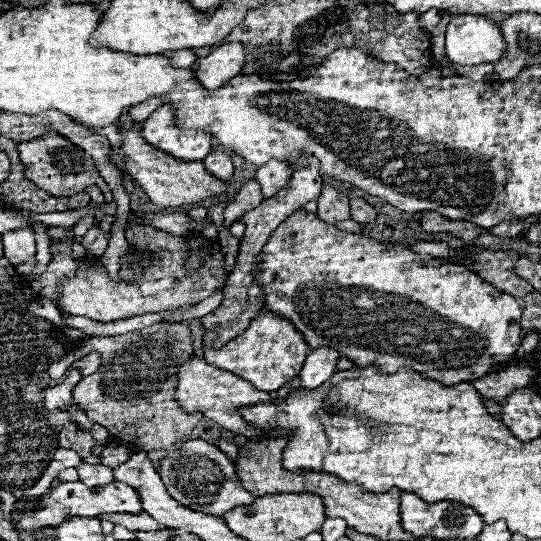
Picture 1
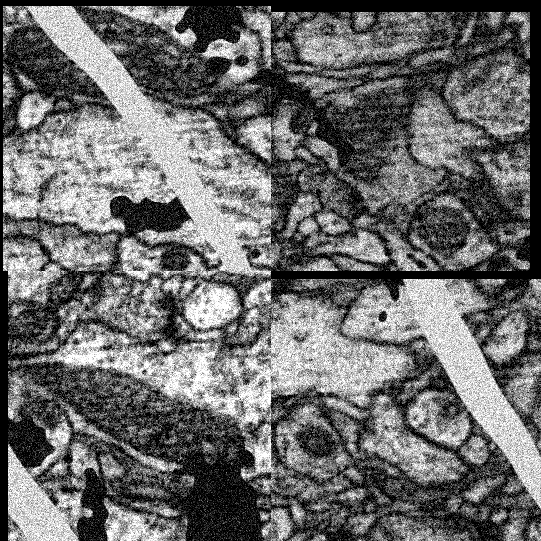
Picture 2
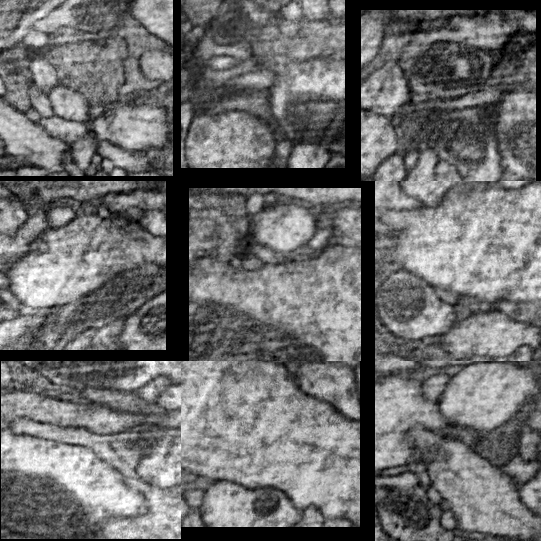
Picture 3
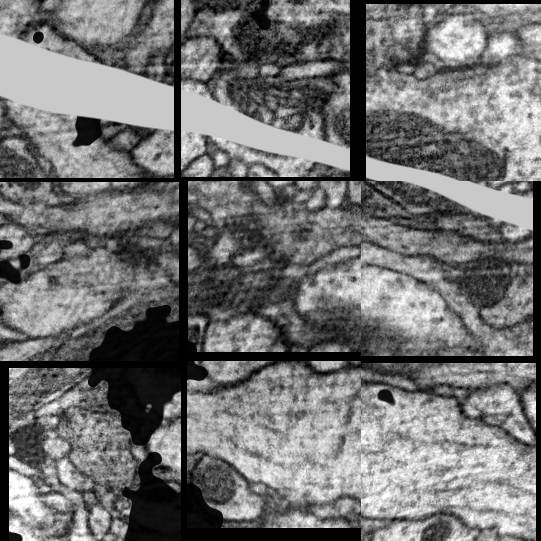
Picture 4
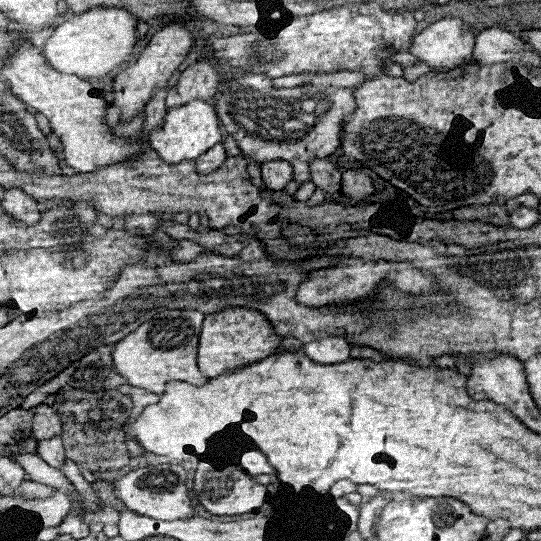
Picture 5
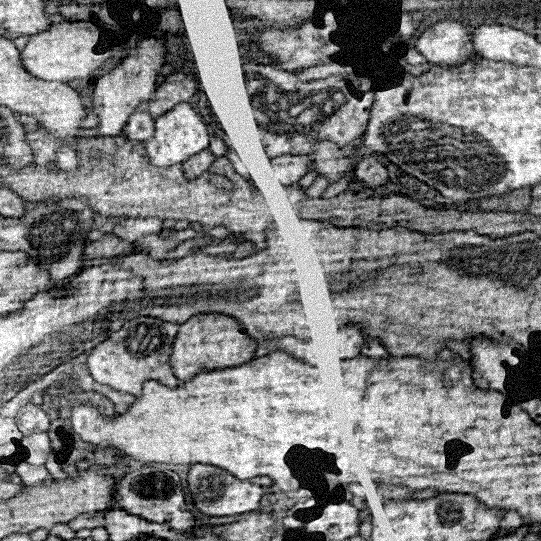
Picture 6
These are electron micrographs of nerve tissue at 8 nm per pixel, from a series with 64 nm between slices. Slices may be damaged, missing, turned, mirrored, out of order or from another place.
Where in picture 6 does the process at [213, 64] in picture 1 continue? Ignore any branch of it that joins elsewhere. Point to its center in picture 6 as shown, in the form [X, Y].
[180, 87]

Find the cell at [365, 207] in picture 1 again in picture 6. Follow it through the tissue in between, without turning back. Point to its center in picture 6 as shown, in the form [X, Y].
[372, 174]

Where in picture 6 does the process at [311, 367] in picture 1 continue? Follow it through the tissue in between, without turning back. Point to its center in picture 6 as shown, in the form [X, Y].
[347, 343]

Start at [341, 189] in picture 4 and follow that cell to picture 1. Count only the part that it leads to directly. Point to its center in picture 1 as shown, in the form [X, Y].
[334, 207]

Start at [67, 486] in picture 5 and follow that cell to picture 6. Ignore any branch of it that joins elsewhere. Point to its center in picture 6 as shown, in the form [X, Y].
[30, 475]

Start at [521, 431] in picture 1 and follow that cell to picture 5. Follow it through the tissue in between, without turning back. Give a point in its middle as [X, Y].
[502, 379]

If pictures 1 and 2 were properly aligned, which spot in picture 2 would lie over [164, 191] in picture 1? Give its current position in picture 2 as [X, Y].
[423, 476]

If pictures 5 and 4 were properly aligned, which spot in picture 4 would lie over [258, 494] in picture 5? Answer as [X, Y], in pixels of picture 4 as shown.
[258, 503]

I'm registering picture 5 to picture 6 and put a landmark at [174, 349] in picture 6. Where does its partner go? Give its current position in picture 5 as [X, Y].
[197, 341]

